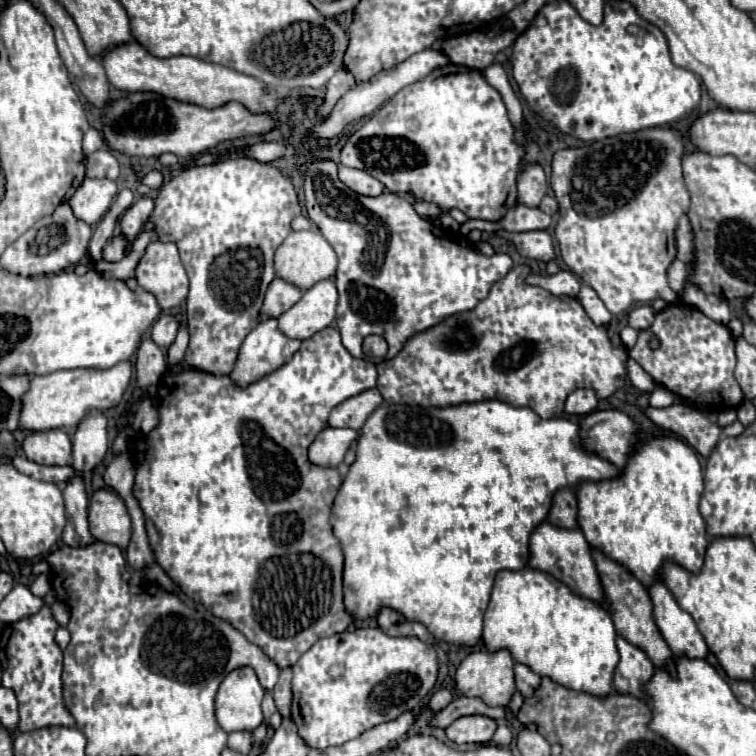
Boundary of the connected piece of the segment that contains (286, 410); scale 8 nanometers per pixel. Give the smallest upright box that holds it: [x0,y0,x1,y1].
[129,325,377,669]

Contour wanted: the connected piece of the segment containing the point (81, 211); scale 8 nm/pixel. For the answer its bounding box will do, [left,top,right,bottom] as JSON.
[69,179,117,225]

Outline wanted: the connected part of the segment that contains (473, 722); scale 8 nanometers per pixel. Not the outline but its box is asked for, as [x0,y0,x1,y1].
[445,715,497,745]

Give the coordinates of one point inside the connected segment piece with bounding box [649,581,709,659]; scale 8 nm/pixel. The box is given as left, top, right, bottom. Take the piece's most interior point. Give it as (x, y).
(677, 626)

